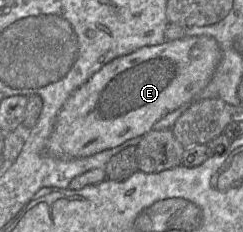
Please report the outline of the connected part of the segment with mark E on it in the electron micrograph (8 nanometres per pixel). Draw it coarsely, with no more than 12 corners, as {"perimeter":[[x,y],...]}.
{"perimeter":[[210,36],[142,47],[66,100],[46,143],[89,157],[144,136],[212,78]]}

